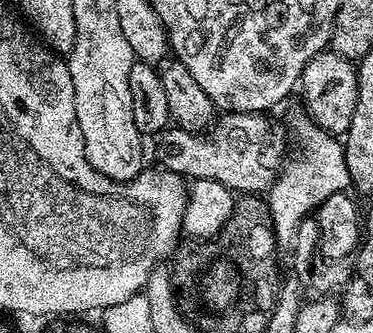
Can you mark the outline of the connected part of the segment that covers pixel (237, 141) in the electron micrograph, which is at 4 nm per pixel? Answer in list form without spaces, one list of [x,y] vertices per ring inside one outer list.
[[[226,112],[212,124],[209,130],[193,132],[173,125],[153,137],[151,155],[163,162],[164,170],[175,172],[185,179],[215,180],[227,185],[235,193],[258,194],[272,186],[283,165],[285,147],[289,145],[288,132],[277,123],[271,123],[270,116],[258,112]]]

